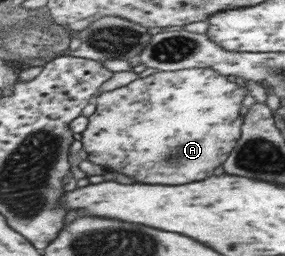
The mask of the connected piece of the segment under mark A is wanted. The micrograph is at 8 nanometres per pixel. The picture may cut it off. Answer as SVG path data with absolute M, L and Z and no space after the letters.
M184 68L176 71L157 71L138 78L121 88L97 94L96 110L90 116L87 130L80 138L87 158L109 170L133 176L137 182L149 184L187 184L199 182L215 174L229 158L242 137L244 116L241 116L247 89L214 68Z

